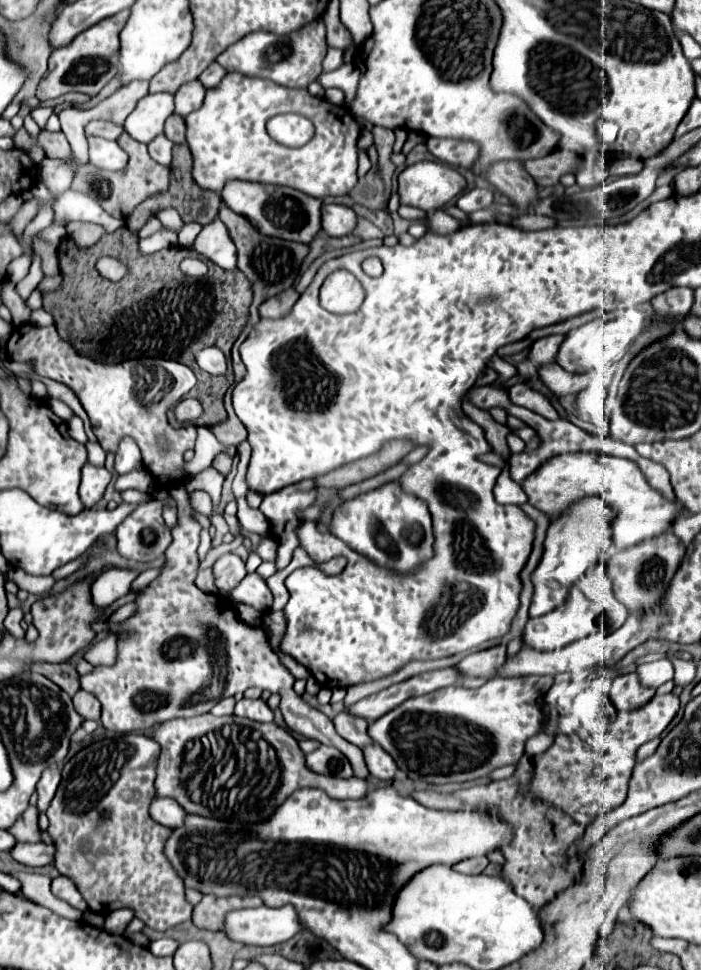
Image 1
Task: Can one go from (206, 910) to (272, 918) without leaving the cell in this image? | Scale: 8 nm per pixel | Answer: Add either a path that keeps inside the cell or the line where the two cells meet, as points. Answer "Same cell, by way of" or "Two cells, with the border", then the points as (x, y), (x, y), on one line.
Two cells, with the border (222, 931), (225, 915), (229, 911), (242, 908), (260, 907), (262, 904)

